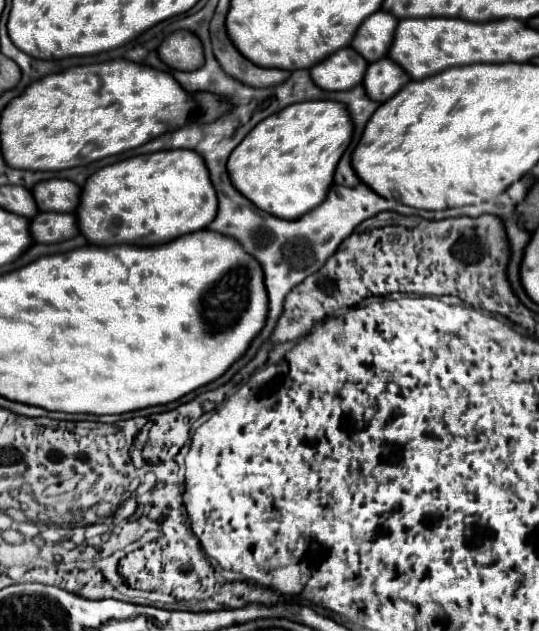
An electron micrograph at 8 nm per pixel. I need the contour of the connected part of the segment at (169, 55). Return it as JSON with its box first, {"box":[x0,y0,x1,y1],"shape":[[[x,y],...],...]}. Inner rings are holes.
{"box":[157,31,203,71],"shape":[[[175,31],[157,49],[159,59],[177,71],[193,71],[203,65],[201,41],[189,31]]]}

